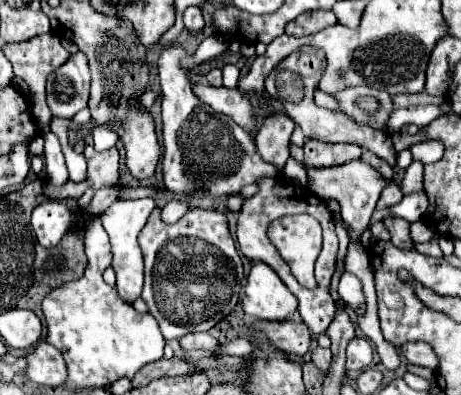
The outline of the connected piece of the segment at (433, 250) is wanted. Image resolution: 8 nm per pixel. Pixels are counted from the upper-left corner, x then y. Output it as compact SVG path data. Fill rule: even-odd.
M434 233L433 239L427 243L414 243L415 249L420 253L429 255L439 259L443 257L443 253L438 245L438 240L440 238L439 233Z

